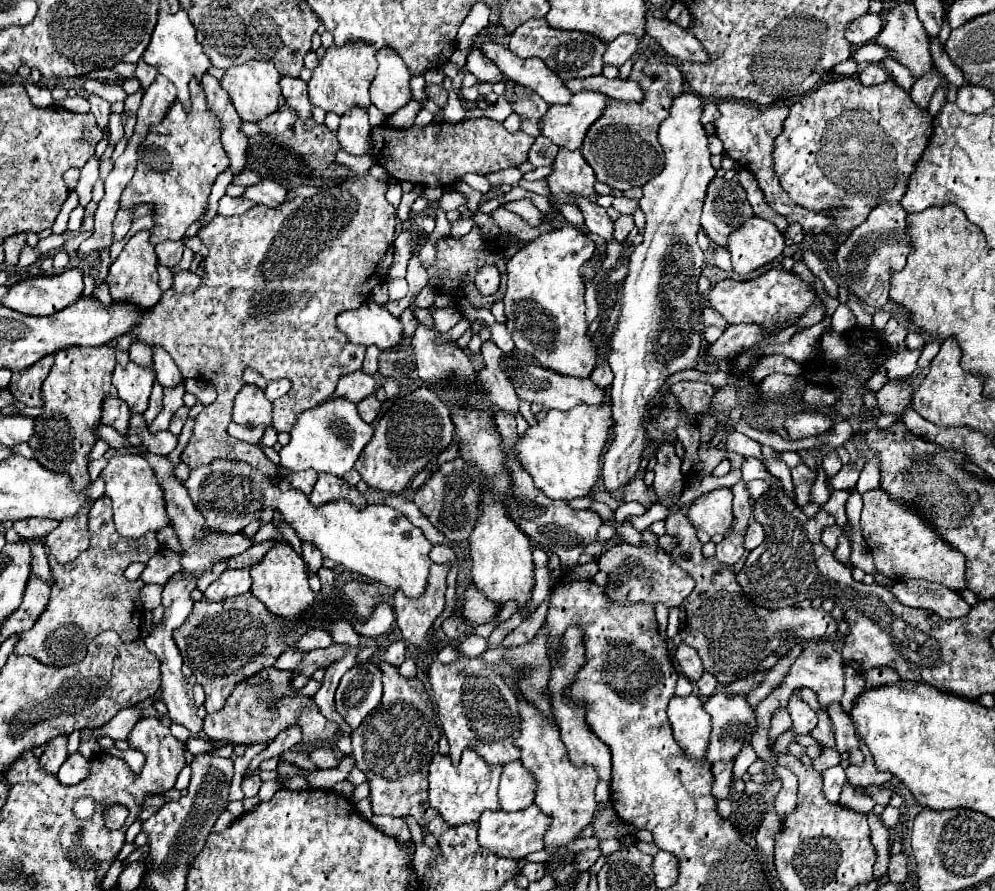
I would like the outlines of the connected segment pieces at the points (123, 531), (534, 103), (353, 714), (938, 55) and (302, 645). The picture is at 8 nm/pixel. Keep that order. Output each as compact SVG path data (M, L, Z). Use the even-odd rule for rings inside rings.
M113 455L109 459L109 465L103 469L107 495L113 501L113 519L115 527L121 537L127 539L139 539L147 531L159 531L167 525L171 525L171 519L165 511L165 499L163 489L157 483L157 477L149 463L139 455Z
M515 85L515 91L519 95L519 101L513 103L513 111L521 117L521 131L525 131L525 133L529 133L533 137L541 135L539 121L547 113L549 105L543 99L537 99L535 93L533 93L533 99L525 99L525 95L523 95L525 87L521 87L521 85Z
M363 663L349 669L337 687L337 713L355 729L381 701L381 671L375 663Z
M939 39L931 41L931 51L933 51L933 59L935 59L935 67L939 69L948 80L948 82L956 88L966 84L965 78L961 70L951 61L950 57L945 55L945 51L939 45Z
M309 629L295 645L293 651L311 651L311 649L321 649L321 647L329 647L331 637L327 631L323 629Z

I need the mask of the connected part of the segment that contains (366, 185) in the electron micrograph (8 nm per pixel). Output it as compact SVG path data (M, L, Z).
M365 173L365 175L361 175L361 177L359 177L359 175L351 175L347 181L343 181L341 185L335 185L335 187L321 187L321 189L317 189L317 187L297 187L297 189L291 189L291 191L287 193L287 201L285 201L281 207L267 209L267 207L255 205L255 207L251 207L249 211L245 211L245 213L241 213L241 215L233 215L233 217L217 215L209 225L205 225L205 227L197 233L197 237L199 237L199 239L207 245L207 249L209 249L209 257L205 259L205 271L207 271L207 273L205 273L205 277L201 279L203 285L201 285L193 295L179 295L179 293L175 293L173 289L165 291L163 297L161 297L161 301L157 303L157 307L153 307L153 311L147 311L147 313L141 317L141 321L135 325L135 329L131 329L129 333L125 333L125 335L121 335L121 337L117 337L117 339L111 339L111 341L107 343L107 347L115 349L115 351L117 351L117 349L129 351L129 347L131 347L131 343L133 343L135 339L141 341L141 343L147 343L149 347L159 345L159 347L163 347L163 349L173 357L173 361L177 363L177 367L179 367L179 371L181 371L181 375L183 375L185 379L187 379L187 377L199 377L201 381L209 381L209 383L215 386L217 398L213 403L205 406L196 418L191 441L189 441L189 445L185 447L185 451L183 451L183 455L181 455L181 461L187 463L189 469L193 469L193 467L197 467L197 465L207 465L207 463L211 463L211 461L215 461L215 459L231 459L231 461L245 461L245 463L249 463L251 467L257 467L257 469L259 469L261 473L265 473L265 475L277 475L277 467L263 455L263 451L261 451L259 447L247 447L247 443L229 437L229 433L227 433L227 425L232 422L235 395L237 395L239 389L245 385L245 381L243 381L243 371L245 371L247 367L253 367L253 369L259 371L263 377L269 377L269 381L271 381L271 379L287 377L287 379L292 382L290 391L278 400L273 401L273 427L277 432L286 433L291 432L299 413L303 413L303 411L307 411L307 409L319 405L321 401L325 401L325 399L329 399L329 397L333 395L333 391L335 391L335 387L337 387L337 383L339 383L339 379L341 379L343 375L349 375L349 373L361 369L363 357L365 357L365 347L349 343L347 337L345 337L341 331L337 331L337 321L335 321L335 317L337 317L339 313L347 311L347 309L357 309L357 307L361 307L361 305L367 301L367 297L369 297L369 293L373 291L373 287L379 285L381 281L385 281L385 277L387 277L387 273L389 273L389 267L391 267L391 263L393 263L393 253L395 253L393 241L395 241L395 231L397 231L397 229L395 229L395 227L397 227L397 211L395 211L393 205L387 203L385 191L387 191L387 181L379 181L379 179L375 179L373 175Z

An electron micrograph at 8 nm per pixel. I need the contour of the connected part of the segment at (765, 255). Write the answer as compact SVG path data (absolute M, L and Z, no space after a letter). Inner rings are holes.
M753 217L743 225L729 237L731 263L737 275L747 275L775 261L785 249L785 237L773 223Z

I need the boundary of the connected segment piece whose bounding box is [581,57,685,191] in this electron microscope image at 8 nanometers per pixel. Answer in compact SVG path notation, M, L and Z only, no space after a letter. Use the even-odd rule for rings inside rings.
M641 57L633 65L629 79L641 83L645 91L645 101L641 103L613 101L605 109L605 115L601 115L601 119L593 123L593 127L587 131L585 143L581 147L581 153L595 171L597 181L619 191L643 187L647 181L651 181L663 171L665 157L657 141L657 129L667 119L673 97L679 95L681 89L685 89L677 65L663 65L659 63L657 57Z

